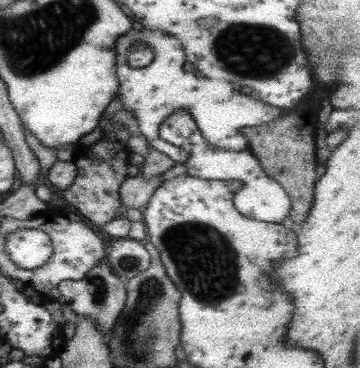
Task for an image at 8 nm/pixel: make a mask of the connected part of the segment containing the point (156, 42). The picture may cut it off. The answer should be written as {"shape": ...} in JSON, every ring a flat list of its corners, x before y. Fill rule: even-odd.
{"shape":[[131,19,131,23,131,28,125,32,125,35,117,36,113,45,115,77,119,79,114,98,121,101,127,113,131,113,139,133,147,140,148,145,159,153,167,155,176,164,183,164,189,153,161,140,158,135,159,123,165,117,169,117,173,111,181,109,187,111,205,142,215,148,234,152,247,149,247,140,240,131,242,128,271,122,279,118,279,113,283,113,281,109,263,103,260,99,251,99,241,94,235,86,226,81,201,81,199,73,187,72,183,69,185,56,183,46,177,42,177,39,161,30,145,29,137,20],[133,41,145,43,145,46,153,52,153,59,149,65,135,69,125,65,125,53]]}

